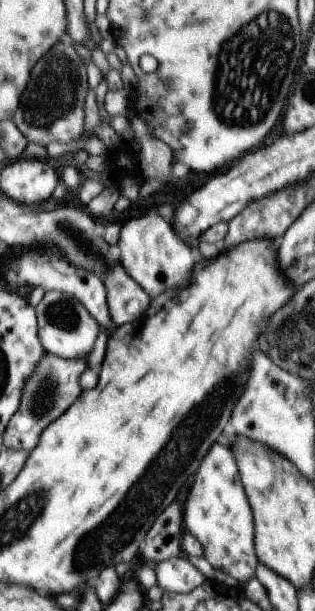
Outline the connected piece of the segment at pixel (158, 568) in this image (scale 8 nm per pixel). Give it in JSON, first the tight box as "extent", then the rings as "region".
{"extent":[153,557,206,594],"region":[[[171,557],[153,565],[156,584],[161,591],[187,594],[201,586],[206,578],[185,557]]]}

